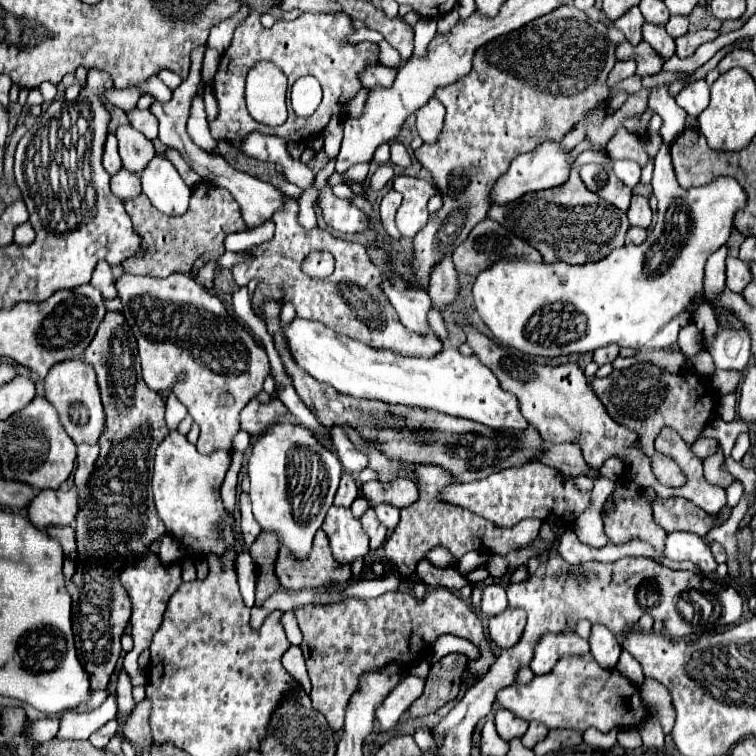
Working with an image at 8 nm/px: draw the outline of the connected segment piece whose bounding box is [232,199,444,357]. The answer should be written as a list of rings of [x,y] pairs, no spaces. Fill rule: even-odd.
[[[286,199],[284,209],[272,215],[276,223],[274,237],[252,249],[254,261],[232,267],[234,281],[244,287],[250,279],[258,279],[258,289],[252,293],[252,309],[260,309],[264,301],[292,303],[300,319],[320,321],[340,335],[348,335],[356,341],[364,341],[374,349],[392,349],[406,357],[436,357],[444,349],[436,333],[428,331],[424,337],[412,333],[396,317],[396,309],[380,289],[380,271],[368,261],[364,245],[356,241],[342,241],[328,231],[314,229],[304,231],[296,221],[296,203]],[[310,251],[330,251],[336,259],[336,271],[326,279],[312,279],[302,275],[300,263]]]

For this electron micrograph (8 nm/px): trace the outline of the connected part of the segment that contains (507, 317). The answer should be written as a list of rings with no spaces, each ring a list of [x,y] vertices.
[[[662,145],[662,149],[658,151],[658,155],[654,157],[654,177],[652,177],[652,187],[654,187],[654,195],[658,199],[658,221],[654,231],[650,233],[650,237],[642,243],[642,245],[624,245],[620,249],[614,249],[612,253],[608,253],[608,257],[604,257],[602,261],[596,263],[588,263],[588,265],[568,265],[564,261],[558,263],[528,263],[522,259],[504,259],[498,261],[496,265],[488,267],[484,273],[480,273],[476,277],[474,283],[474,303],[476,303],[476,311],[482,317],[482,321],[488,325],[488,329],[492,331],[494,339],[500,341],[502,345],[508,345],[512,349],[518,349],[522,353],[530,353],[530,355],[540,355],[540,357],[560,357],[560,355],[572,355],[572,353],[590,353],[596,351],[604,345],[616,343],[618,347],[632,347],[632,349],[666,349],[668,345],[672,345],[678,339],[678,331],[690,321],[690,305],[692,305],[692,297],[704,297],[704,289],[702,289],[702,277],[704,277],[704,263],[706,259],[718,249],[722,247],[728,237],[730,231],[734,227],[734,215],[736,211],[744,209],[744,205],[748,203],[744,187],[734,179],[734,177],[716,177],[712,183],[702,185],[702,187],[690,187],[690,189],[682,189],[676,181],[672,163],[670,163],[670,151],[668,145]]]

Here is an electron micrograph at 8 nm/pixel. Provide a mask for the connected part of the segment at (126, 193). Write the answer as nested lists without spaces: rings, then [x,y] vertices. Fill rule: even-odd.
[[[126,169],[118,171],[118,173],[112,177],[110,185],[112,185],[112,193],[114,193],[118,199],[122,199],[122,201],[128,201],[128,199],[138,197],[138,195],[142,193],[142,189],[140,189],[140,177],[134,175],[134,173],[128,173]]]

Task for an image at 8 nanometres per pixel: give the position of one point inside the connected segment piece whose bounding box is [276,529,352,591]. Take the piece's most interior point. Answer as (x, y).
(320, 568)

